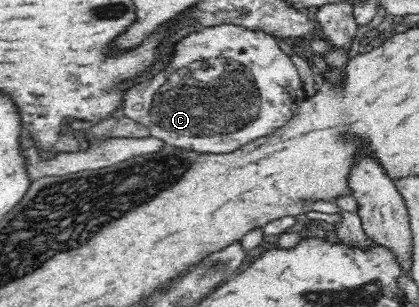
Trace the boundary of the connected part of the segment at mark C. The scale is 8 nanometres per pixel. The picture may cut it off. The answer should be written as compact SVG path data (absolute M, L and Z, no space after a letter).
M232 24L210 26L194 32L176 44L176 54L160 74L126 92L122 114L144 125L150 135L163 140L168 146L202 154L228 154L248 142L268 136L292 120L308 99L297 69L280 50L276 40L264 31L252 32Z

